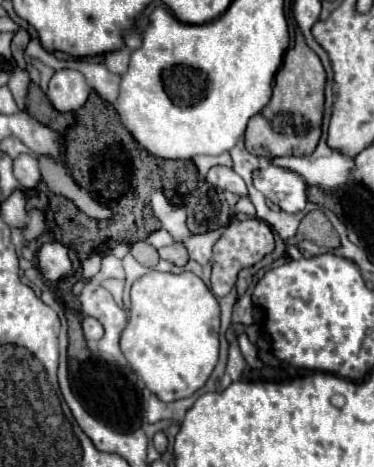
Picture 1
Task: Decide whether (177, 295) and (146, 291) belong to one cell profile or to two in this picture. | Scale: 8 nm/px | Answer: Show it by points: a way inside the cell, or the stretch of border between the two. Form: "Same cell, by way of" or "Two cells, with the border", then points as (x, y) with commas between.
Same cell, by way of (162, 291)

